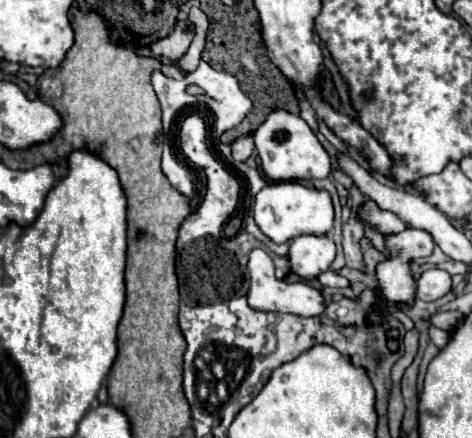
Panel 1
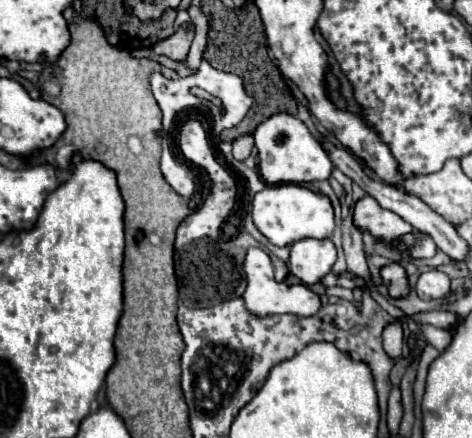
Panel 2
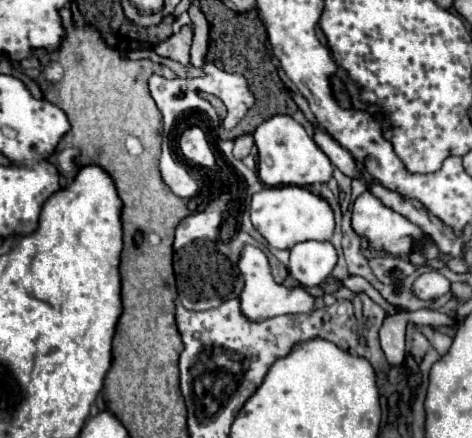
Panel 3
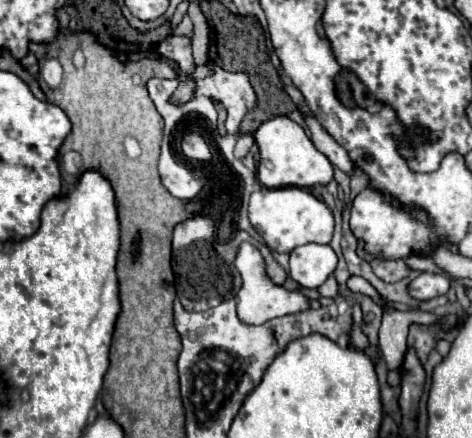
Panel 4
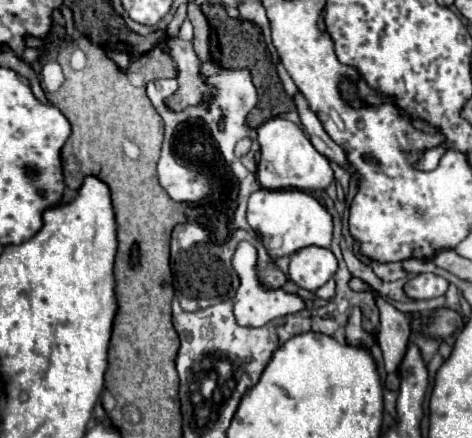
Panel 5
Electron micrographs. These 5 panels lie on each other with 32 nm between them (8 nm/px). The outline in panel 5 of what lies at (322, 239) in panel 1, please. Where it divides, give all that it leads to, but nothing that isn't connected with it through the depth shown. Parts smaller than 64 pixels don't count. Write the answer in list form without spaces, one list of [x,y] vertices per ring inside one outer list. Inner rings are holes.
[[[308,246],[290,256],[290,278],[306,290],[318,290],[336,272],[338,260],[330,248]]]

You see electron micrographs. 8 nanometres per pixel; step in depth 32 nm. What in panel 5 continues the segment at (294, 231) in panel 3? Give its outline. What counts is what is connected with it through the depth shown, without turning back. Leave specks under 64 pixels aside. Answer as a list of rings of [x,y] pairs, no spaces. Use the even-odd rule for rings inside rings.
[[[260,188],[250,196],[248,202],[248,224],[258,232],[262,244],[272,258],[290,256],[304,246],[330,246],[332,242],[332,216],[330,212],[308,192],[286,188],[266,190]]]

